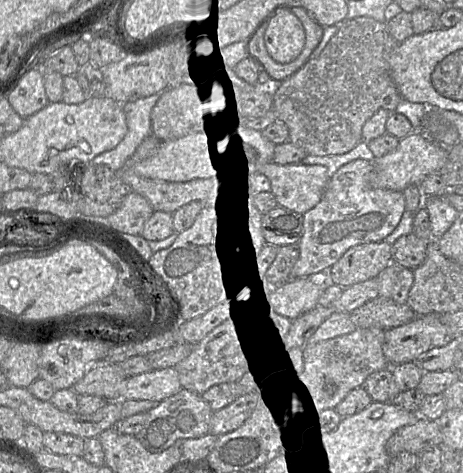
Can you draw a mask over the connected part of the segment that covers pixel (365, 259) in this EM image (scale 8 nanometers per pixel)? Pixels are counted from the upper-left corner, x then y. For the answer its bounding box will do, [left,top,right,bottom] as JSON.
[324,241,391,289]

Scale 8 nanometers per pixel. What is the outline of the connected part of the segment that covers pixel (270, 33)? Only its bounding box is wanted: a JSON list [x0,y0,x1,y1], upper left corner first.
[264,7,305,63]

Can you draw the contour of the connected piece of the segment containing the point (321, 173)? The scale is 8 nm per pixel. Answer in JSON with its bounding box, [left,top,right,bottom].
[259,162,329,215]

